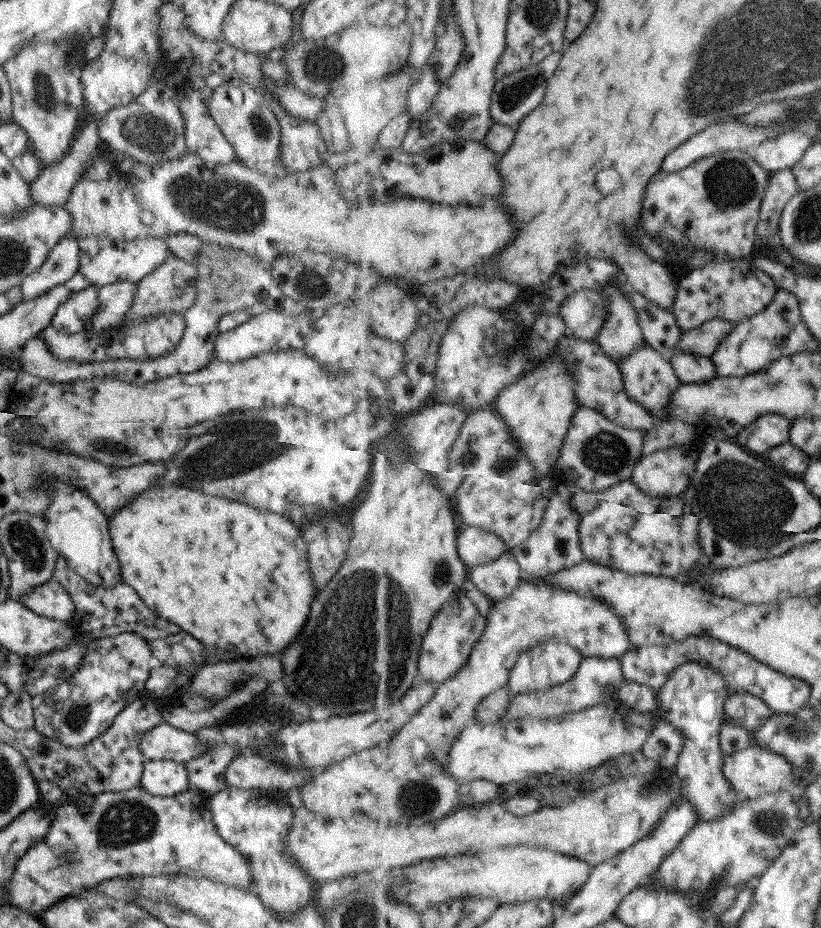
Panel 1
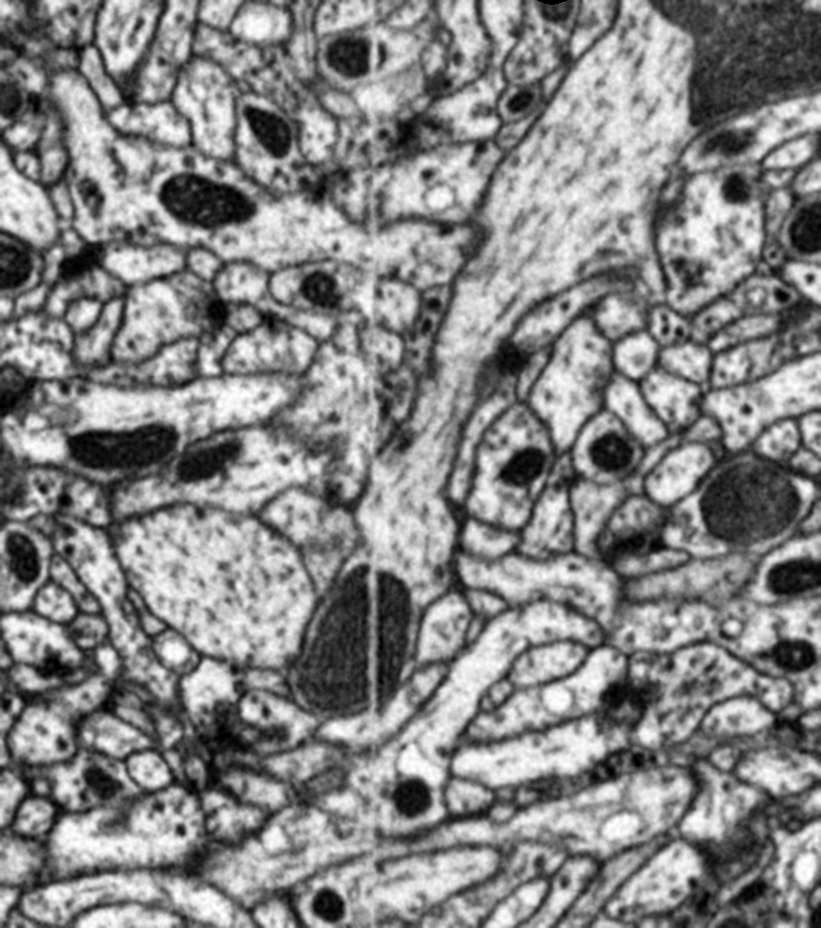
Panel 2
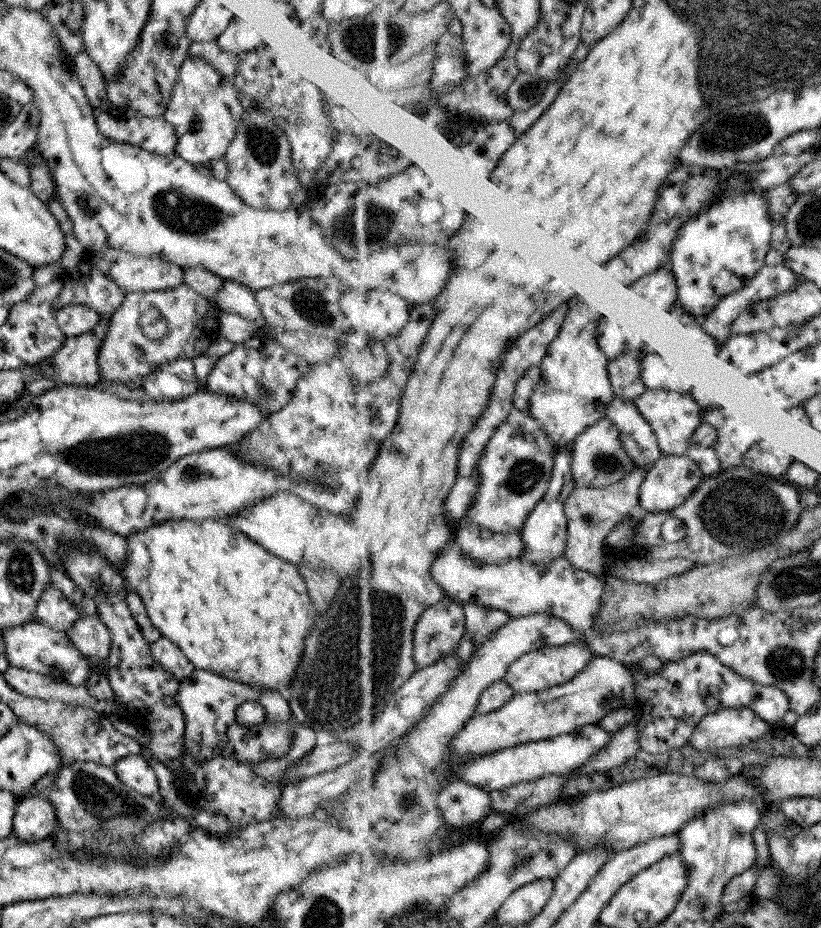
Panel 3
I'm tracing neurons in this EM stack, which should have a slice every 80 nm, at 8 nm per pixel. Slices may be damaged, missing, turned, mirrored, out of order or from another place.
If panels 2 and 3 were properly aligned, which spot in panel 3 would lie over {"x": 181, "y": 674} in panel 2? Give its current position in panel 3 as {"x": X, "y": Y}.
{"x": 174, "y": 682}

